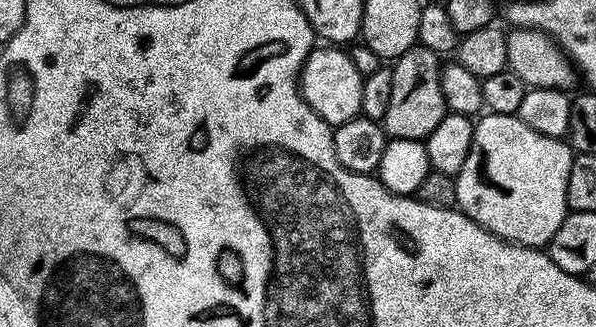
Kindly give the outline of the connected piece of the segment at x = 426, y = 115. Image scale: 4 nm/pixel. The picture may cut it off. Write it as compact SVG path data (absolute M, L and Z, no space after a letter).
M420 44L412 46L403 56L392 63L391 98L387 104L387 112L383 119L383 129L389 138L406 138L407 140L423 140L447 113L441 71L443 62L439 54L428 50Z

